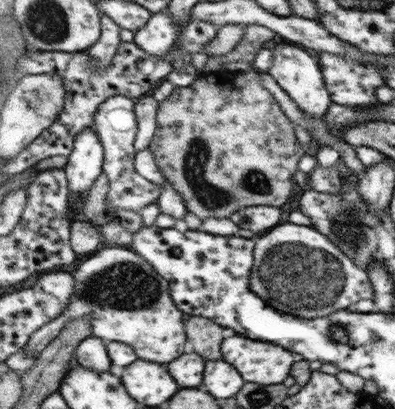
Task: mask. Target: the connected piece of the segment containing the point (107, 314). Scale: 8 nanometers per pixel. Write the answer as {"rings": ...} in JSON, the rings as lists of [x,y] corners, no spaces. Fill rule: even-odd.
{"rings":[[[129,247],[100,248],[72,274],[75,276],[75,294],[71,297],[71,304],[61,316],[38,329],[28,345],[24,346],[25,350],[33,350],[39,354],[70,321],[90,315],[93,336],[105,342],[130,345],[137,358],[166,364],[184,352],[184,314],[171,299],[166,279],[138,253],[134,253]]]}

